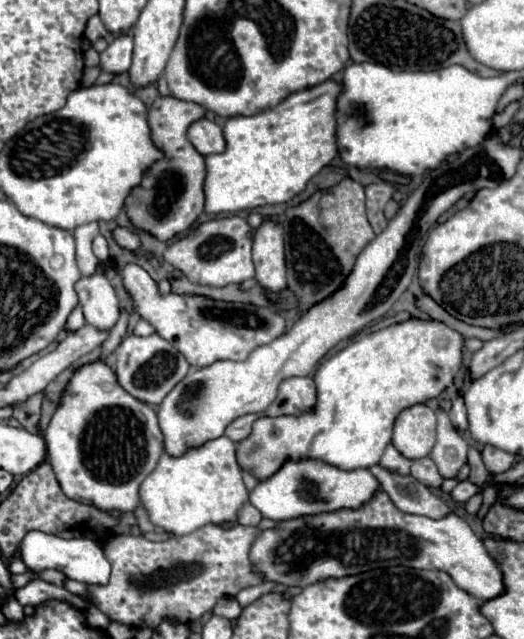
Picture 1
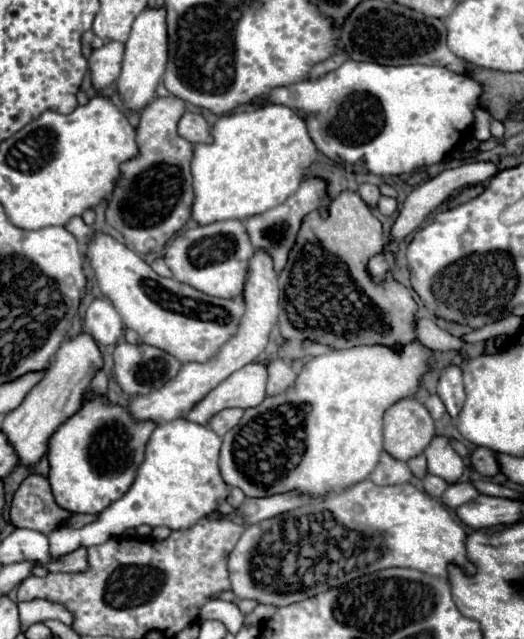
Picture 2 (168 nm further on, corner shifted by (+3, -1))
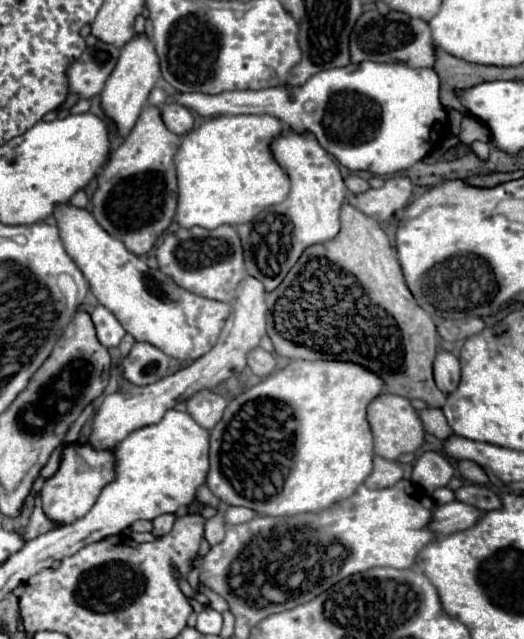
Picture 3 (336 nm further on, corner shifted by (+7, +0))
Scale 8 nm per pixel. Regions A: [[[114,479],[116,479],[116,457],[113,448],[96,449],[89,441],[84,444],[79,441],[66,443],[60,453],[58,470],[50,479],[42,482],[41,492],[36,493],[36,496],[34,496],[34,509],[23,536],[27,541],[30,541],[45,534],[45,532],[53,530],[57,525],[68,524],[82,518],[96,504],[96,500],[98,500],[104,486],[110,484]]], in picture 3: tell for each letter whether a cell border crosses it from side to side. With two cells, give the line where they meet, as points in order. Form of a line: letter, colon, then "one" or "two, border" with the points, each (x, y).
A: two, border (40, 492), (41, 508), (56, 525)

